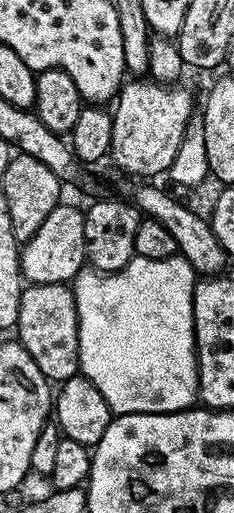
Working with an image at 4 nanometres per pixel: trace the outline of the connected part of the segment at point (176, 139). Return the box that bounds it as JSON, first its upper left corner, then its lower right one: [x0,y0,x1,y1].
[110,78,194,178]

